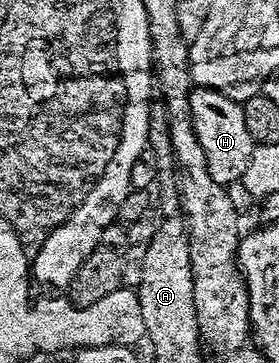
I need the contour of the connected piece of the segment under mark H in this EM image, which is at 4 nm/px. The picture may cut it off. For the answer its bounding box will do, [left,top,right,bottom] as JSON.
[189,87,254,186]

